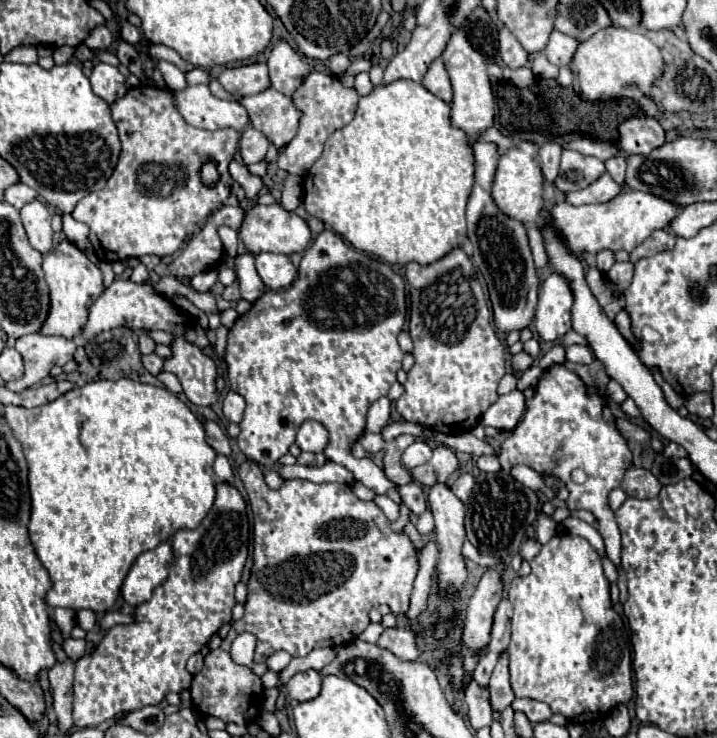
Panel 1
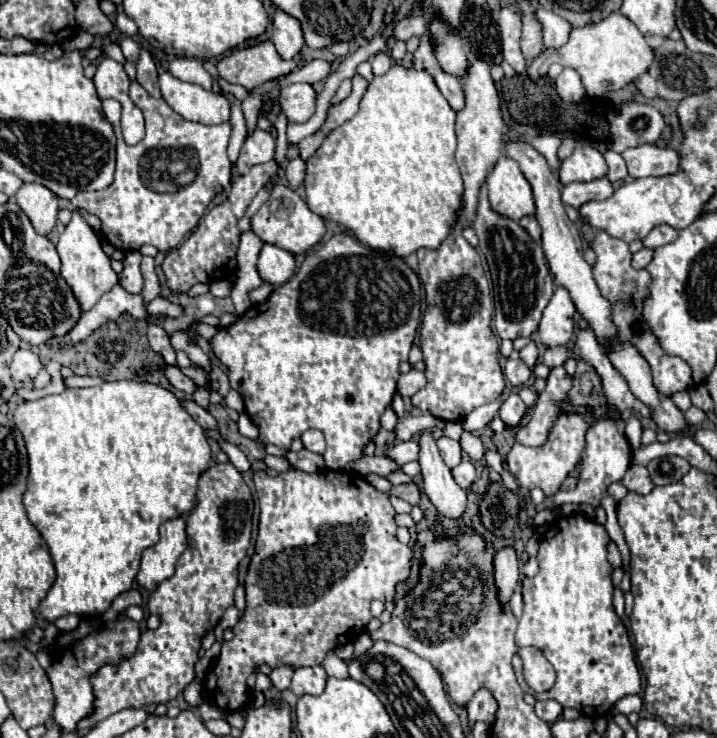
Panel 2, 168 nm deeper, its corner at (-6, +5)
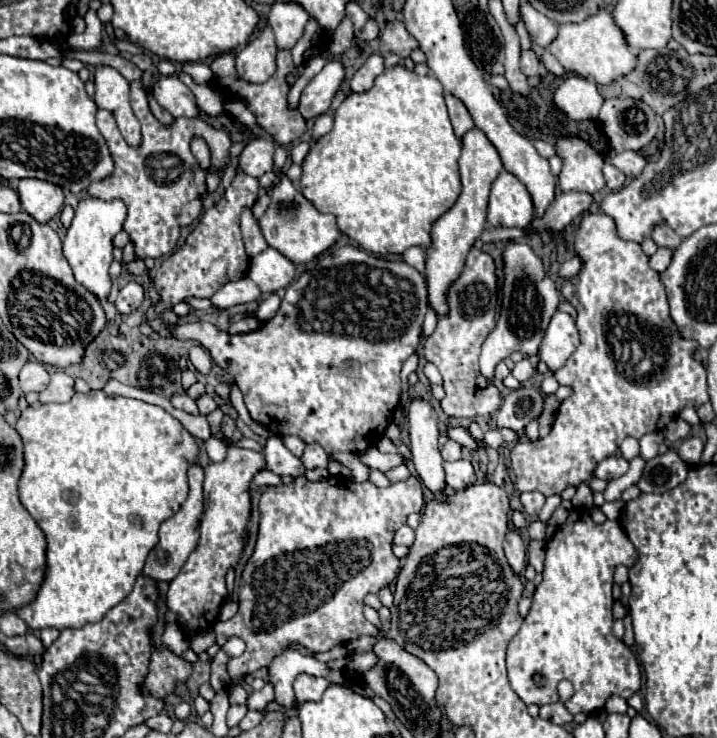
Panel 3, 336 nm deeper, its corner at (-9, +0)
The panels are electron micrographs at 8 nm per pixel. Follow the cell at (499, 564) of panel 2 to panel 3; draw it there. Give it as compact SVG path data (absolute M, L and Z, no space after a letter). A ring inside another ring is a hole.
M510 529L506 533L504 551L506 551L506 559L508 559L510 567L520 575L520 571L526 569L526 545L524 545L524 541L522 541L518 531Z

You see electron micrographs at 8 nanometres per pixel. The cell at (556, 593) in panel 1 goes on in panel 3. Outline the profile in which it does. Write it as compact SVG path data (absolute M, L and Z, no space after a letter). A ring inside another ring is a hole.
M586 509L570 511L566 523L546 543L542 583L532 597L530 613L506 651L510 687L526 705L556 703L556 685L562 679L574 685L574 695L566 701L572 715L600 711L610 695L628 699L640 691L636 657L612 635L614 569L618 565L632 567L636 559L638 551L618 521L596 525ZM536 675L540 675L538 681Z

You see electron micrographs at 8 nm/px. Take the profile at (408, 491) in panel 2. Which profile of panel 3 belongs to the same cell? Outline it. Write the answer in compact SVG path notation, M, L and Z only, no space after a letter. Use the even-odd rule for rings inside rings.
M414 475L386 489L370 481L354 483L346 477L326 477L314 483L306 477L298 477L290 485L268 487L260 497L258 541L238 587L238 613L230 621L216 623L214 627L218 645L224 645L226 639L234 635L246 643L242 657L228 661L228 673L234 683L260 667L268 667L276 655L296 641L314 653L324 653L362 635L376 637L378 627L368 623L362 615L362 599L366 593L378 593L380 587L396 579L400 559L392 553L392 537L396 529L406 523L410 513L422 511L424 503L422 485Z

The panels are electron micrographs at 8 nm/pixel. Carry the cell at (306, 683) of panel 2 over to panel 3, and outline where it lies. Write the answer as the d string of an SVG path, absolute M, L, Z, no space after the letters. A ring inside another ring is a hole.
M298 675L294 681L294 691L296 691L296 701L304 703L304 701L320 701L324 691L328 689L330 681L324 677L312 677L312 675Z

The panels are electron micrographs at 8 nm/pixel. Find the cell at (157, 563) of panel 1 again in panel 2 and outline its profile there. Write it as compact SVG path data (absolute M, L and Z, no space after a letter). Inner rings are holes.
M183 518L163 522L159 534L161 540L155 546L147 548L141 558L137 584L145 590L155 590L159 582L171 578L175 574L175 564L179 556L187 548Z

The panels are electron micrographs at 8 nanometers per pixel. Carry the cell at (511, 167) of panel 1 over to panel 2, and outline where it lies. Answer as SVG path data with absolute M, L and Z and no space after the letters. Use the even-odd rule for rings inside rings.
M501 156L487 176L491 208L511 220L535 214L533 190L523 176L519 164L509 156Z

